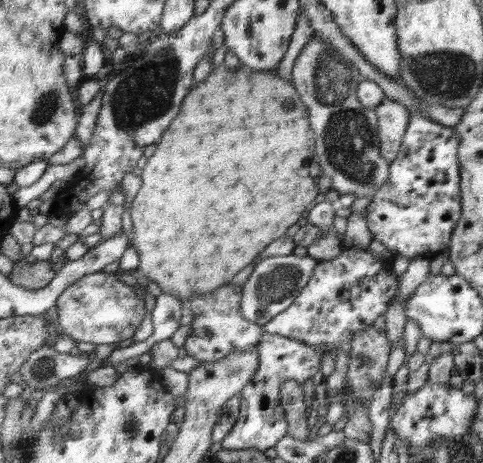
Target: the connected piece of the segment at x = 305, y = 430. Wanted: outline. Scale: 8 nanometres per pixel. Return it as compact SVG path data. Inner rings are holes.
M285 380L280 385L280 406L285 410L287 419L287 435L292 438L306 440L311 437L306 416L306 401L303 387L295 380Z

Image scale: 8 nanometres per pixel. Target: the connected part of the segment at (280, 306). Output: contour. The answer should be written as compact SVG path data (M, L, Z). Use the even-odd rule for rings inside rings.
M292 253L288 256L271 256L257 262L241 290L240 310L244 318L262 326L286 310L300 294L300 291L309 284L317 261L308 254L295 255Z

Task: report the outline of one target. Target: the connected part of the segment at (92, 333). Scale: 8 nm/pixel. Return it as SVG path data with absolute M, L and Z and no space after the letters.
M100 272L83 276L57 298L55 306L59 312L56 324L62 326L64 332L75 341L90 342L94 345L112 344L132 338L132 334L140 328L146 316L144 299L132 286L120 280L116 286L116 273Z

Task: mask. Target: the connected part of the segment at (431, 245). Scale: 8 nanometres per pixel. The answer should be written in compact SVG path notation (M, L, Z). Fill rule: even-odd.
M410 113L411 122L403 136L398 156L390 162L387 183L373 196L365 210L368 228L376 240L380 240L394 257L431 257L447 248L461 215L460 171L457 150L460 137L453 127L440 124L422 113Z

